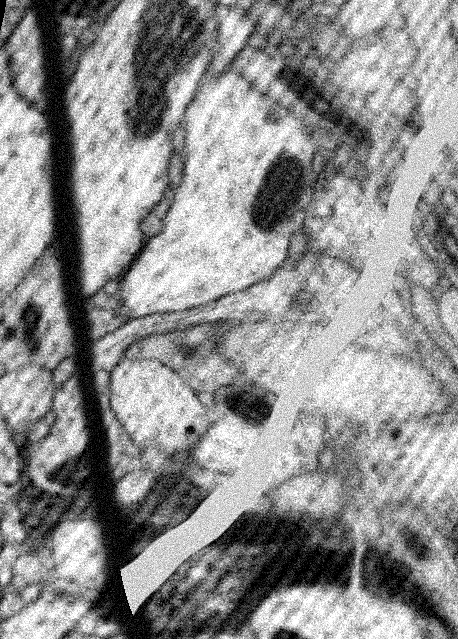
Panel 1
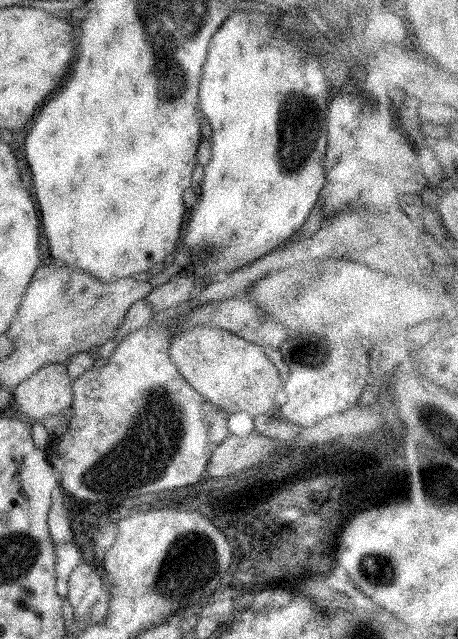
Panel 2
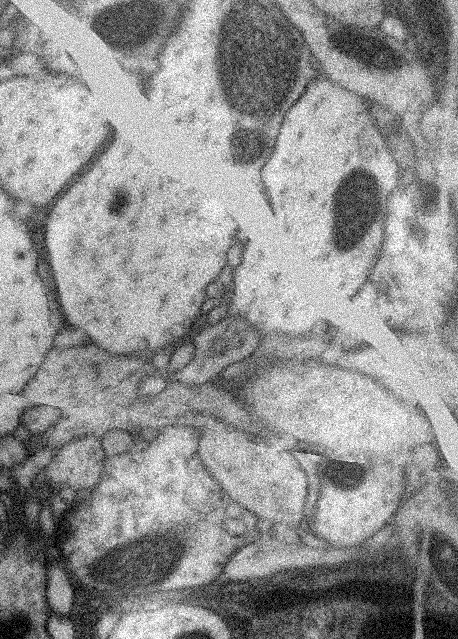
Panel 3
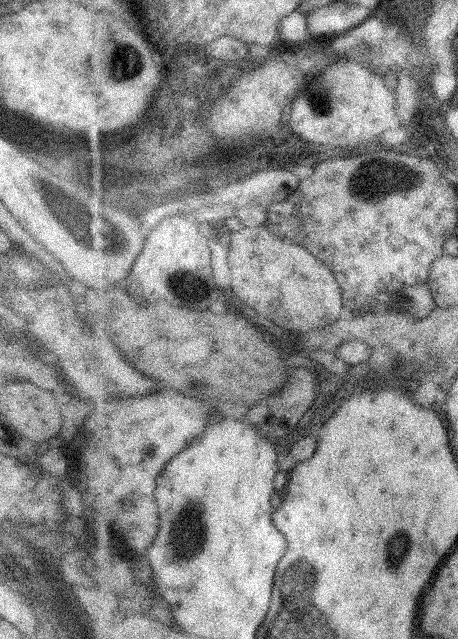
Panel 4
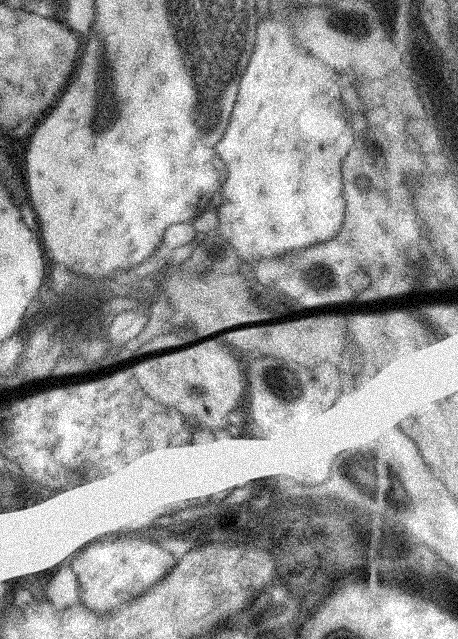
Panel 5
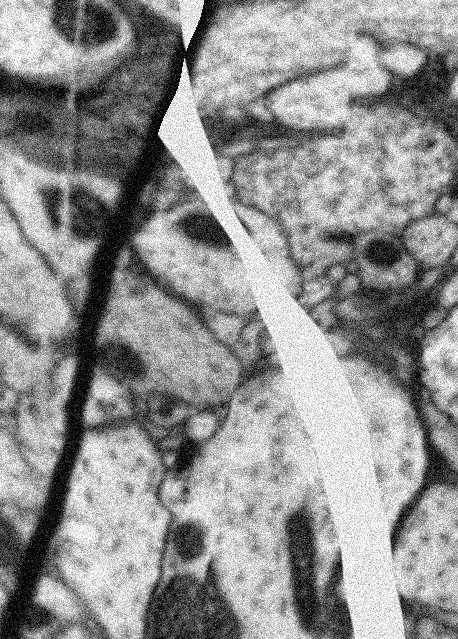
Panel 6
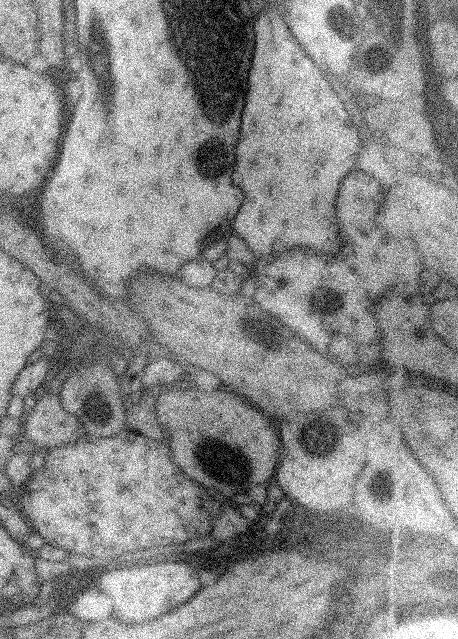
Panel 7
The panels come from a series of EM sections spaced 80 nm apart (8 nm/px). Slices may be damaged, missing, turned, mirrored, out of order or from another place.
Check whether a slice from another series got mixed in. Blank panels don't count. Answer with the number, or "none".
none

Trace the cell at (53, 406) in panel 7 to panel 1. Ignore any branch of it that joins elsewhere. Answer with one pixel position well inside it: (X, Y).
(26, 395)

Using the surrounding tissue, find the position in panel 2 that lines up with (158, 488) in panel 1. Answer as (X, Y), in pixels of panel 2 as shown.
(254, 452)

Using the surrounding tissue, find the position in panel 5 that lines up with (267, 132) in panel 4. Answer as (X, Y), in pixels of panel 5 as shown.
(198, 558)

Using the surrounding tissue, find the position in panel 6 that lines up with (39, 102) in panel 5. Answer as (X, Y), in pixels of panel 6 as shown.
(416, 515)

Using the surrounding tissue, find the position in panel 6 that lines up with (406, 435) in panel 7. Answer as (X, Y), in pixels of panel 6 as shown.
(48, 272)

